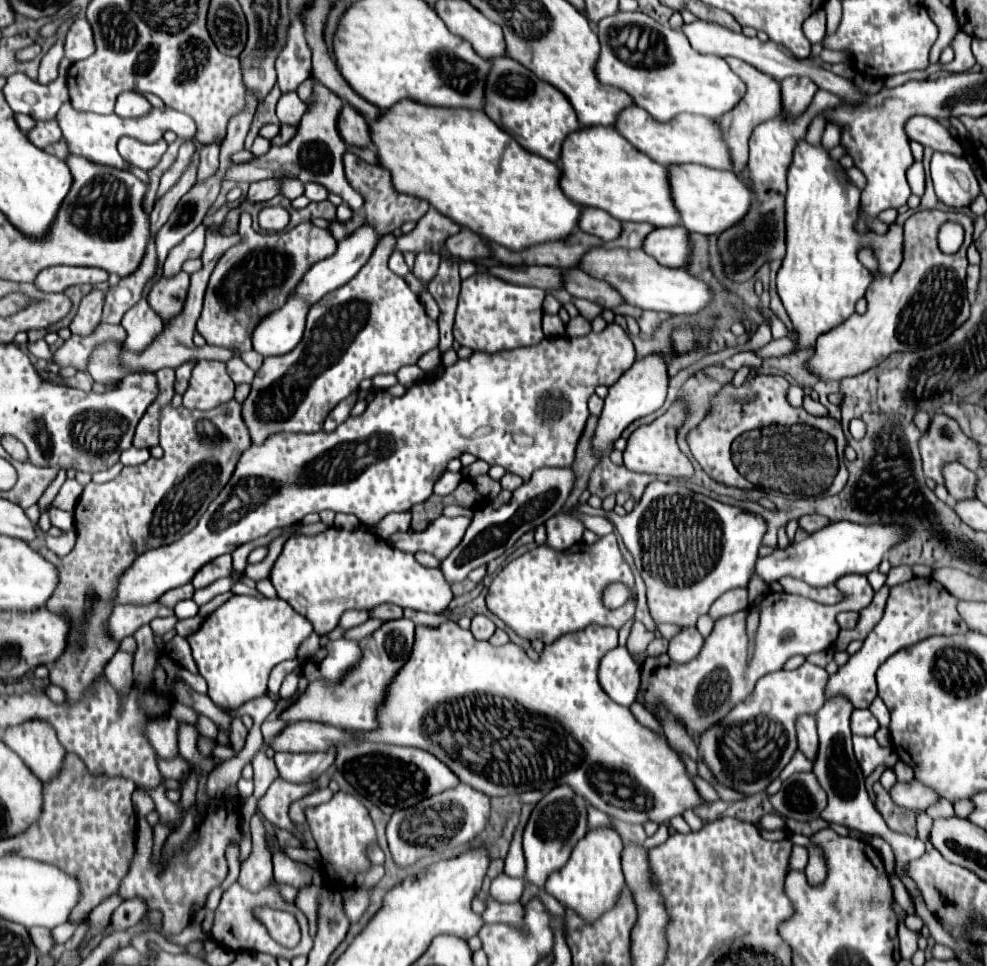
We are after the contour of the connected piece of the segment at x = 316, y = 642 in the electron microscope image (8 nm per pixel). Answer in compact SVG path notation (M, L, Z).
M312 632L302 644L300 644L300 650L298 650L298 658L300 660L306 660L308 656L314 656L314 652L320 648L320 636L316 632Z

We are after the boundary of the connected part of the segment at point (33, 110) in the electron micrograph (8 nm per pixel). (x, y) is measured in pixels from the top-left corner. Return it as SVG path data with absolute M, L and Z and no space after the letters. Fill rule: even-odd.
M12 74L6 78L4 96L14 112L28 114L36 122L50 122L56 118L64 100L68 100L66 76L58 76L52 84L42 86L26 74Z

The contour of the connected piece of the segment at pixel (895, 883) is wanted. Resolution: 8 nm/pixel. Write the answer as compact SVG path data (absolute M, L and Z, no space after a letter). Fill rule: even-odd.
M896 874L889 877L895 901L906 911L908 915L915 914L915 906L909 893Z

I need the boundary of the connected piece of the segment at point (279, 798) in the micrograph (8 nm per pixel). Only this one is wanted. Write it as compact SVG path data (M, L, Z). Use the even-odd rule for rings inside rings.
M278 778L268 788L268 792L264 794L264 798L258 800L258 810L260 810L260 814L270 824L274 824L276 828L288 830L290 834L294 834L294 836L300 839L301 844L303 844L303 835L296 830L296 826L288 818L288 806L294 800L298 800L302 796L308 796L314 790L318 790L318 780L306 782L306 784L292 784L292 782L286 782L286 780Z

